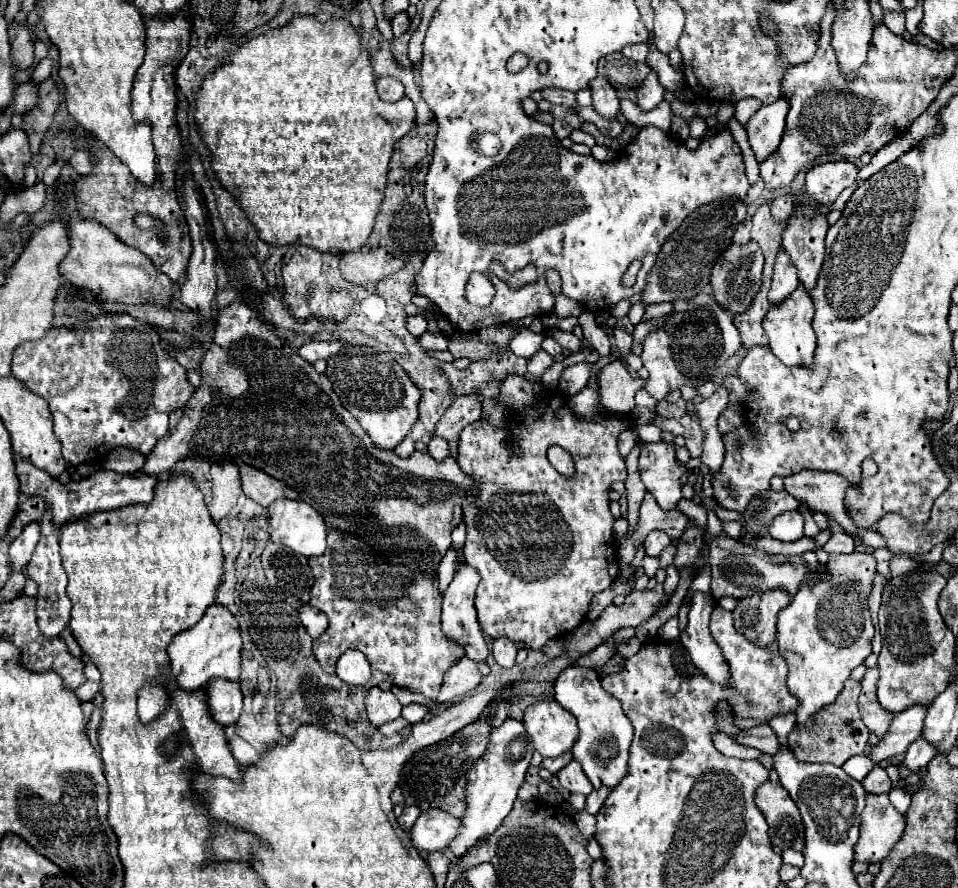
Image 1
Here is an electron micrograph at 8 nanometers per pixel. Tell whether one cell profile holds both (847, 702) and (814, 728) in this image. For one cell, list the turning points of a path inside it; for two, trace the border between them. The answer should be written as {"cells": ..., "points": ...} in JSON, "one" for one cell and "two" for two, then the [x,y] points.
{"cells":"one","points":[[830,720]]}

